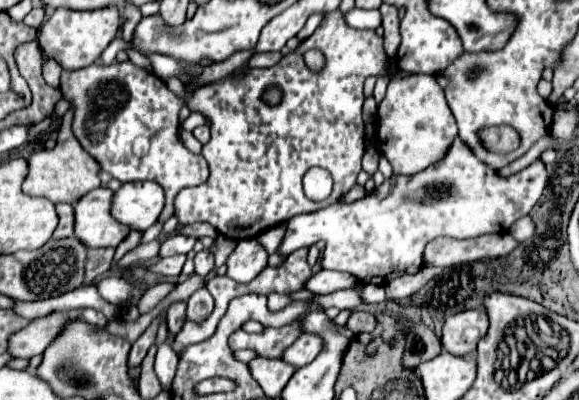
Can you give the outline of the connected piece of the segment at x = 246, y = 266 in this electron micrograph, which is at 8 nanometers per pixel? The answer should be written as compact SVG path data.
M256 238L238 242L236 250L226 260L226 276L236 282L250 282L268 266L268 252Z

